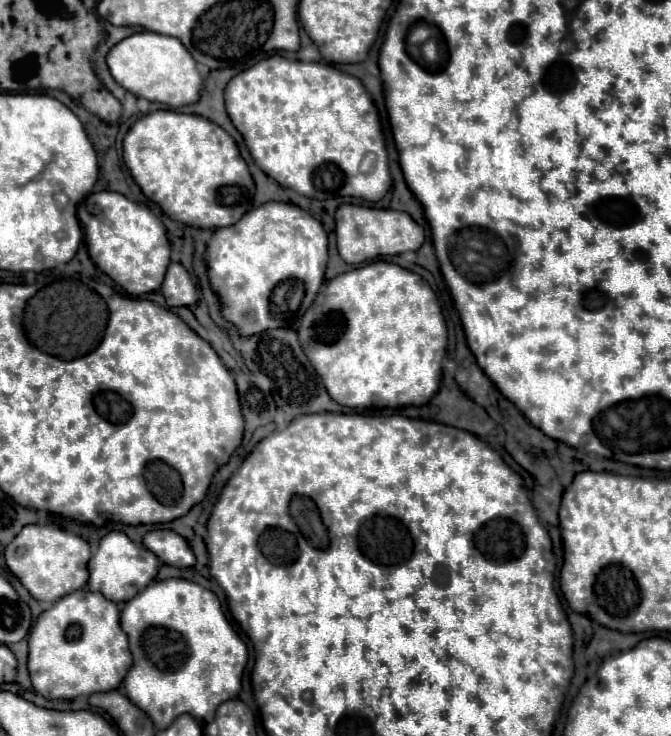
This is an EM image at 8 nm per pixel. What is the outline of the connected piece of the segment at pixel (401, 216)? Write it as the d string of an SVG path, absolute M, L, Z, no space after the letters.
M342 204L336 212L338 252L348 264L362 264L376 256L394 256L408 250L418 250L424 244L424 228L412 220L408 212L376 210L354 204Z

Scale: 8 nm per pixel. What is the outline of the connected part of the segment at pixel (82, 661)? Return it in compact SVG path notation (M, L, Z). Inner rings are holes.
M86 588L66 594L56 600L54 606L40 614L38 622L32 626L28 636L28 672L32 686L38 694L48 700L74 700L78 696L90 696L94 692L110 692L116 690L126 672L132 668L132 654L128 648L128 636L120 628L120 612L118 606L106 600L102 594L90 592Z

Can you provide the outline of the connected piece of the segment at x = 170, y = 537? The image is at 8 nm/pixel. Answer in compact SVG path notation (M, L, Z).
M152 530L144 536L144 546L152 550L162 562L176 568L188 568L196 564L194 552L188 542L172 530Z

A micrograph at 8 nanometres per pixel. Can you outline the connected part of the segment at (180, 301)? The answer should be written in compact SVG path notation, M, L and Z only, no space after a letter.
M172 262L168 266L164 284L162 284L162 294L166 298L166 304L176 308L176 306L194 306L198 302L196 286L188 274L188 270L180 262Z

